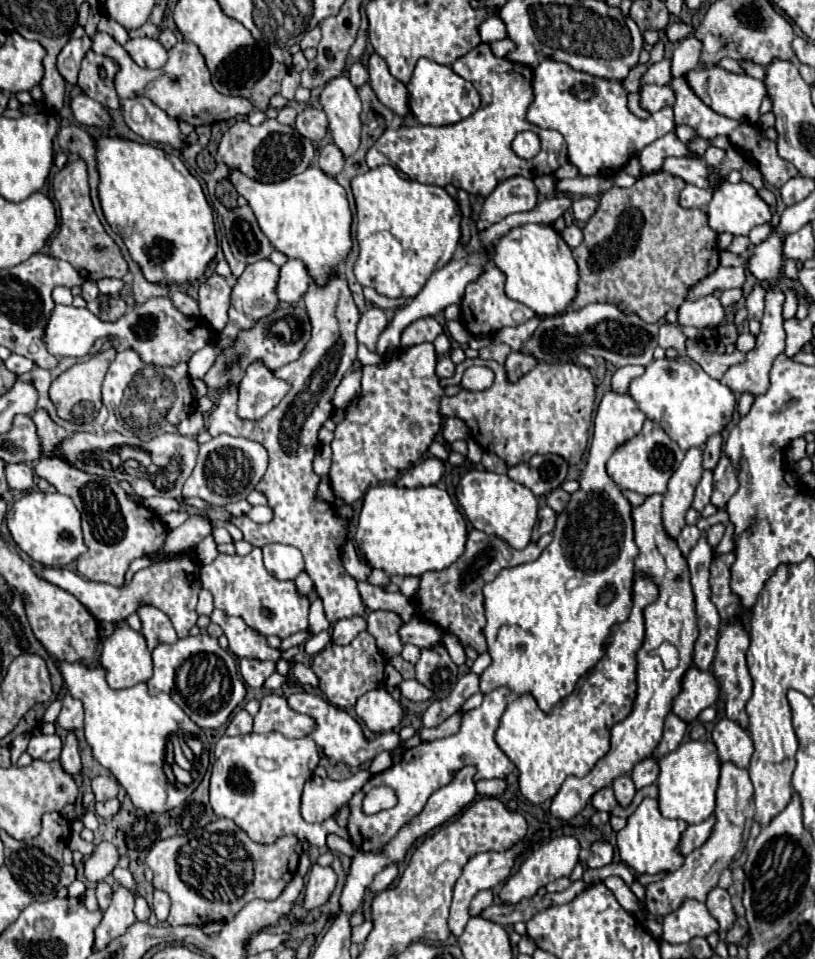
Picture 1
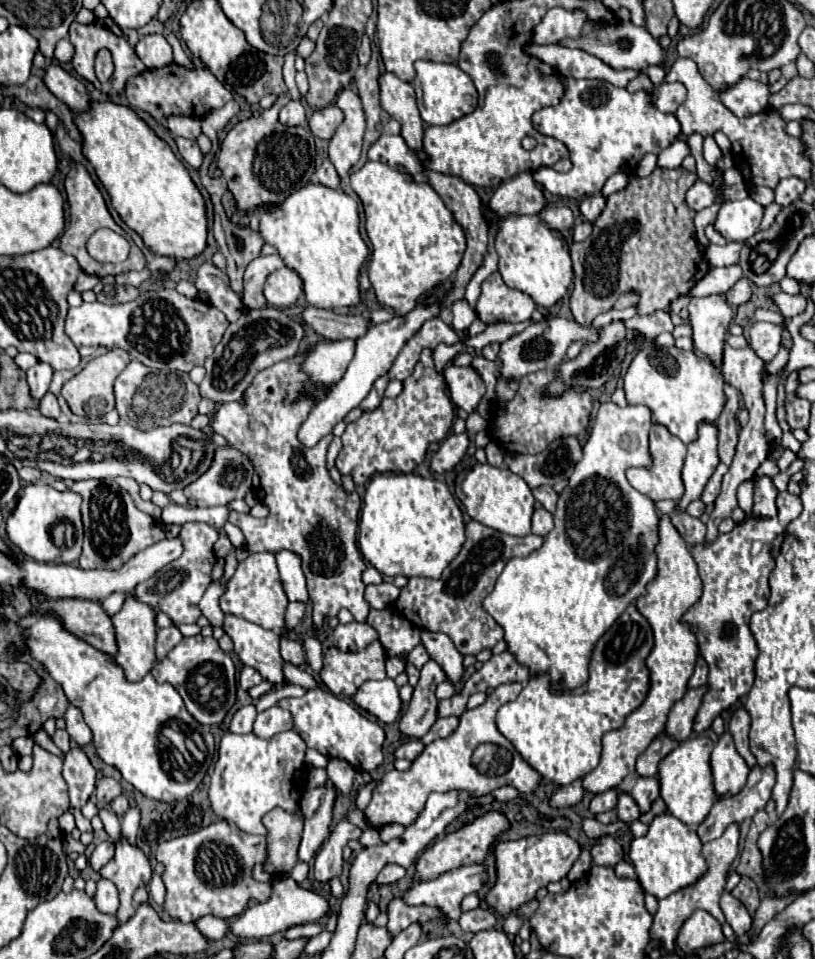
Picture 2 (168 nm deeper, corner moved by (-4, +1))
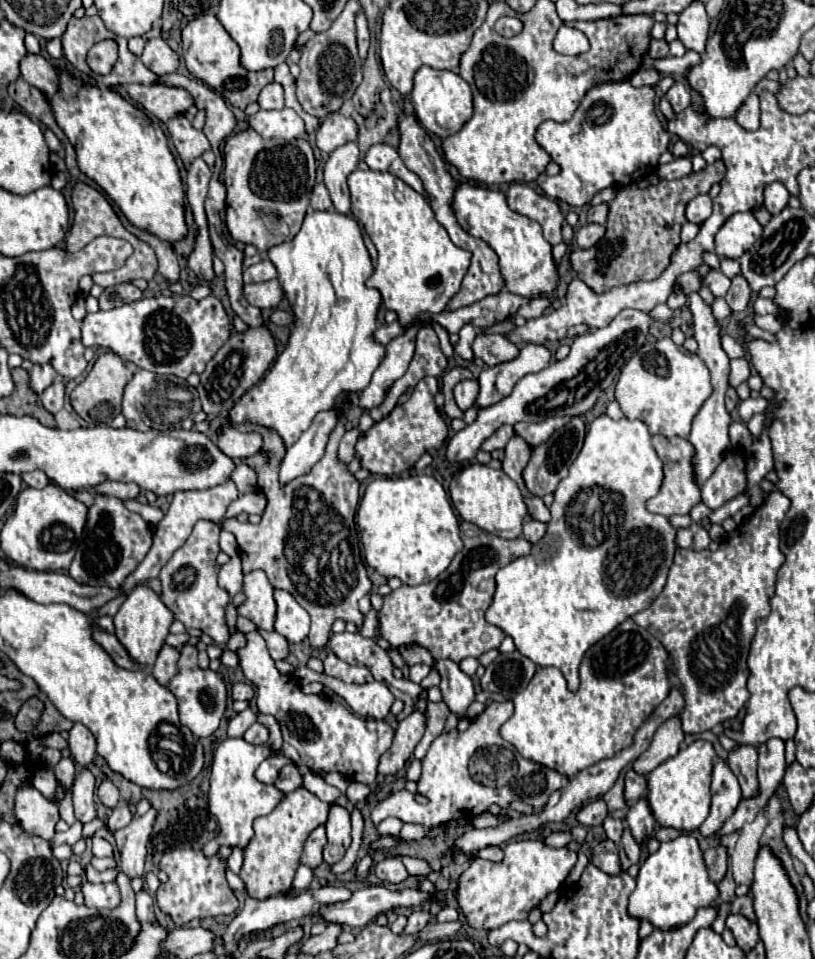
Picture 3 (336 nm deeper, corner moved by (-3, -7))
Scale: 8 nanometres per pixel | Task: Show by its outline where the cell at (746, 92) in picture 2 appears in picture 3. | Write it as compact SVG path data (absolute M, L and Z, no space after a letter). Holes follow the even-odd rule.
M751 93L747 97L747 101L739 107L735 121L747 131L753 131L759 127L759 97L757 97L757 93Z

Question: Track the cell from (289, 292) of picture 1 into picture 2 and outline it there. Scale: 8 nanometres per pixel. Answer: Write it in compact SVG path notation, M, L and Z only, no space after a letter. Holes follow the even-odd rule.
M288 267L274 271L264 285L264 297L268 305L274 307L290 307L296 303L296 299L302 293L304 293L304 285L300 281L300 275Z

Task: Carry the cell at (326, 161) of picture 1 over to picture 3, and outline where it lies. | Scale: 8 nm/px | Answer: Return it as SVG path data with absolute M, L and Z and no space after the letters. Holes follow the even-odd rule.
M323 183L315 185L315 189L313 189L313 193L311 193L311 207L315 211L333 211L333 203L331 203L327 187Z

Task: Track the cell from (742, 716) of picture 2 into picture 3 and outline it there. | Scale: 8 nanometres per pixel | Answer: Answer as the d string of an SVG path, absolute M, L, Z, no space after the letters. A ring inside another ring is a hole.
M743 745L729 755L729 767L737 777L743 799L751 799L759 795L759 781L757 781L757 751L751 745Z

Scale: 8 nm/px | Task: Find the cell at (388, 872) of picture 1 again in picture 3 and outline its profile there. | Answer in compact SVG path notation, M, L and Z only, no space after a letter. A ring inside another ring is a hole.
M387 857L387 859L379 861L379 863L375 863L373 871L375 871L375 875L377 875L383 883L401 883L401 881L405 881L407 875L409 875L407 869L405 869L405 865L403 865L401 859L397 859L397 857Z

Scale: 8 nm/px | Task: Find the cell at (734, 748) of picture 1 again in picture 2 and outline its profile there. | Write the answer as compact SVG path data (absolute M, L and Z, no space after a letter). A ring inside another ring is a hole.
M726 731L712 751L712 775L718 797L738 793L748 779L750 767L736 751L732 735Z

